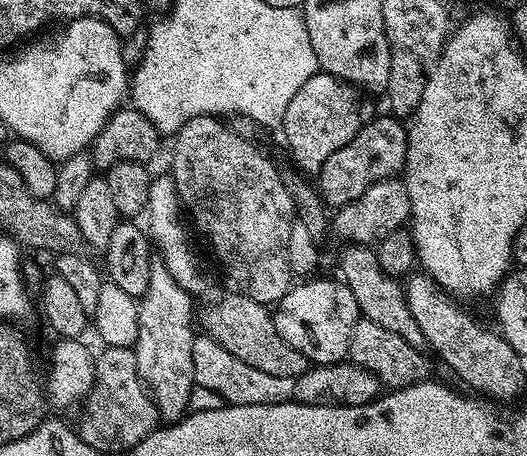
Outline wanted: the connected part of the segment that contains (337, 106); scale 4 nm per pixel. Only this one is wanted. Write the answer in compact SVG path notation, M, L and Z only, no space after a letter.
M319 70L300 90L296 90L292 102L288 102L288 110L282 119L281 135L286 135L286 144L290 147L290 156L299 164L297 167L303 173L318 174L322 164L340 150L340 146L348 146L354 135L362 128L364 117L362 117L362 96L363 93L352 84L342 81L338 77L331 76L327 72Z

